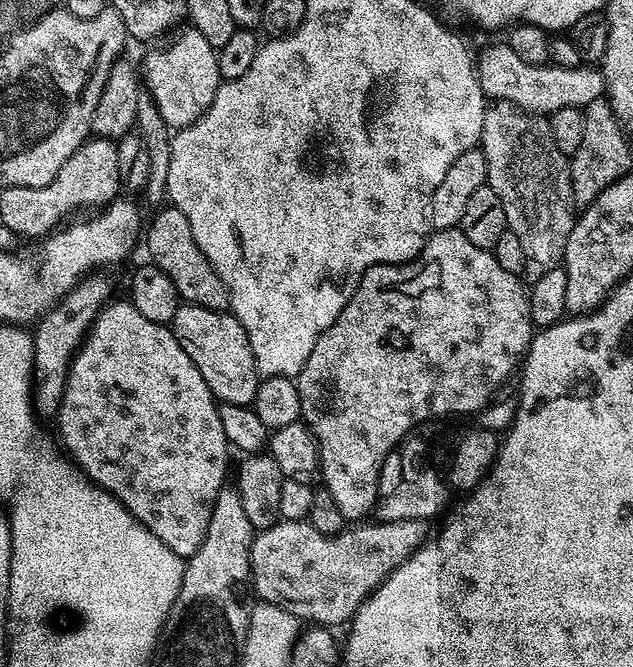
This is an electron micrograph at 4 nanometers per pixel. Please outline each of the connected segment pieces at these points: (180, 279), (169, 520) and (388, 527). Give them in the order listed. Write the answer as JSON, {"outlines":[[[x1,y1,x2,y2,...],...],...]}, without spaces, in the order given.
{"outlines":[[[171,206,161,207,157,212,160,213,146,224,147,259,156,264,158,270,170,278,170,282,174,282,174,290,178,290,183,303,197,304,206,310,229,311,230,294,222,278,218,278,214,266,210,266,206,254,198,250,198,242,194,242,194,233,190,231,190,222,186,222,186,214]],[[116,298,104,305,98,318,93,322,92,329,85,336,84,343,76,352,76,357,72,359,70,374,66,378,66,390,62,394,60,411,54,417,54,423,60,427,58,440,72,463,93,484,105,488,111,496,118,498,122,502,122,506,126,506,126,510,130,510,130,514,134,514,134,518,138,518,138,522,145,524,154,535,162,538,162,542,166,542,166,546,170,546,170,550,174,550,174,554,187,558,196,553,204,541,204,531,207,530,210,522,212,503,216,497,218,482,220,482,216,480,222,479,228,472,230,445,226,434,222,434,222,418,218,401,213,396,206,378,202,378,202,374,198,374,198,366,194,366,194,362,190,362,190,354,186,354,186,350,182,350,182,346,178,346,178,338,174,338,171,327,167,324,150,322,150,318,145,318,132,305,131,299,123,299]],[[279,520,274,526,257,531,252,537,250,566,252,567,251,587,265,604,282,606,290,610,301,622,313,625,347,625,371,596,374,589,400,565,407,556,412,556,420,549,430,535,430,528,422,520,399,520,390,522,380,520,376,524,360,522,355,526,345,527,336,536,318,534,307,520]]]}

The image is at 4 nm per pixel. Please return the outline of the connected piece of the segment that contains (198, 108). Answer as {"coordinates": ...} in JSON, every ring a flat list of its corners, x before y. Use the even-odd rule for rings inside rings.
{"coordinates":[[187,27,166,50,152,50,142,64,142,82,154,98,159,113,169,129,193,125,213,104,222,83,217,64,217,49,193,27]]}

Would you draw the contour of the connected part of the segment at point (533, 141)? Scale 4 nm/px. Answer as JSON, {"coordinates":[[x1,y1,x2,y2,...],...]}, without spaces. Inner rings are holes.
{"coordinates":[[505,100,489,103,484,110,478,147,486,158,487,185,498,194,505,210,507,231,518,234,526,253,524,276,534,281,561,267,578,205,572,196,569,157,558,150,548,116,527,112]]}

